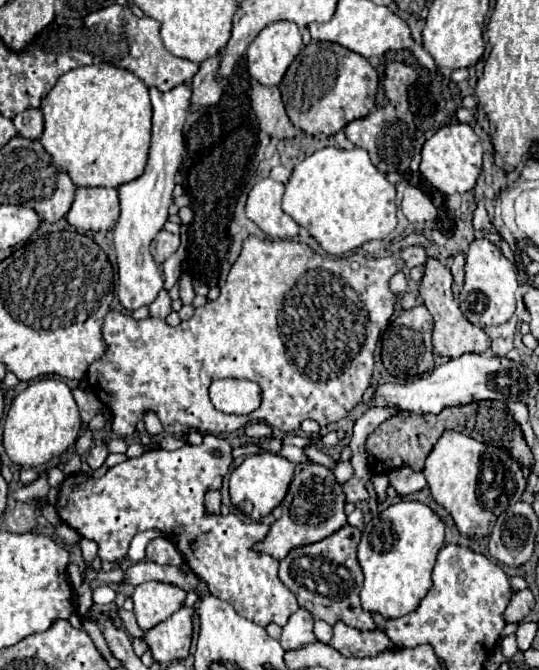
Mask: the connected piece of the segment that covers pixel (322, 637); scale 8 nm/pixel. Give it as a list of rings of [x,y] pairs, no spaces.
[[[316,621],[314,623],[314,635],[318,637],[320,643],[330,643],[330,639],[332,639],[332,625],[328,625],[324,621]]]

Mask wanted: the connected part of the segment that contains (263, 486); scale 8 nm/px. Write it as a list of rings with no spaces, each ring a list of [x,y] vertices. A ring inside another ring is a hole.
[[[256,453],[246,457],[230,475],[230,499],[232,505],[242,511],[248,519],[258,521],[260,517],[268,515],[276,505],[280,505],[280,501],[284,499],[288,485],[294,477],[294,469],[296,465],[284,457],[278,457],[276,453]]]

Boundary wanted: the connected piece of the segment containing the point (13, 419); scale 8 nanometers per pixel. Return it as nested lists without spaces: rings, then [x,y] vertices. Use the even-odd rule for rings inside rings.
[[[40,379],[30,383],[10,405],[4,423],[4,449],[12,463],[22,467],[38,467],[60,457],[76,443],[82,421],[72,391],[62,379]]]

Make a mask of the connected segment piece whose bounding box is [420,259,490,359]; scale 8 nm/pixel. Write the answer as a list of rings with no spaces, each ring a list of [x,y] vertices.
[[[428,259],[426,263],[426,271],[420,283],[420,297],[426,305],[426,309],[432,313],[434,317],[434,331],[432,331],[432,345],[434,345],[434,353],[446,359],[454,359],[460,357],[464,353],[486,353],[490,349],[490,339],[484,333],[482,327],[468,323],[468,319],[464,319],[462,311],[458,309],[458,303],[452,297],[452,273],[448,267],[444,267],[438,259]]]

